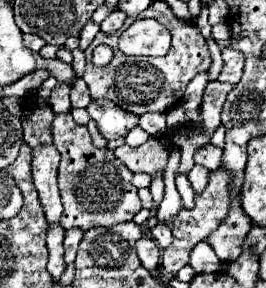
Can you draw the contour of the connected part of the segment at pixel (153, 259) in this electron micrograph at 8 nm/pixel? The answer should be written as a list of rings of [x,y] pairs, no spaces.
[[[143,236],[139,242],[137,242],[137,254],[139,254],[139,260],[141,264],[147,268],[147,270],[157,270],[159,268],[159,256],[161,256],[161,250],[157,246],[157,242],[153,238],[147,238]]]

